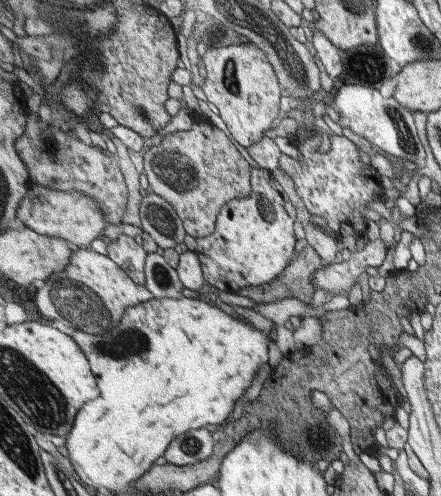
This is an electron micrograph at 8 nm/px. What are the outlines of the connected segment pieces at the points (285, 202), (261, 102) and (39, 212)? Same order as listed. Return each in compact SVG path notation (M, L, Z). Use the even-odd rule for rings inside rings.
M262 167L253 168L253 188L248 198L231 200L224 207L212 236L198 238L196 252L202 259L208 282L232 293L280 279L297 250L296 221L299 220L299 212L289 192L275 178L273 171Z
M258 44L208 48L202 57L207 71L205 83L200 87L208 102L214 104L228 130L242 146L250 148L264 140L266 132L282 114L283 86L280 86L274 63Z
M34 183L30 194L23 200L19 208L19 218L36 232L65 238L75 247L90 247L90 244L98 240L103 235L104 228L110 224L101 204L93 196L77 190L66 192L37 183Z

